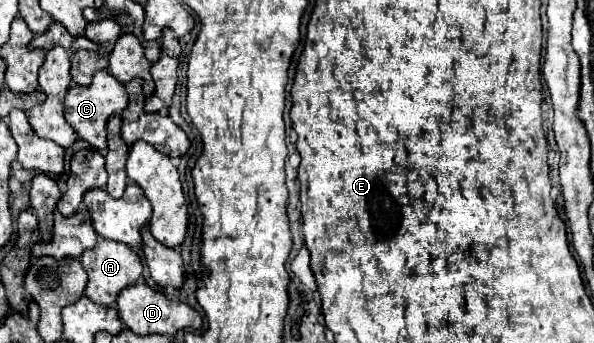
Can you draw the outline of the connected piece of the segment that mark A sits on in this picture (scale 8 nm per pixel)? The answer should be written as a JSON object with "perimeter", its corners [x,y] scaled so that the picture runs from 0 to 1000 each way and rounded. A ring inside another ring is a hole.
{"perimeter":[[[187,700],[163,706],[157,723],[150,723],[150,735],[140,735],[133,758],[136,758],[136,770],[150,805],[143,863],[163,886],[173,886],[173,892],[187,892],[197,875],[197,857],[210,834],[221,834],[234,816],[237,787],[241,787],[237,752],[217,717],[210,717],[204,706],[187,706]]]}

